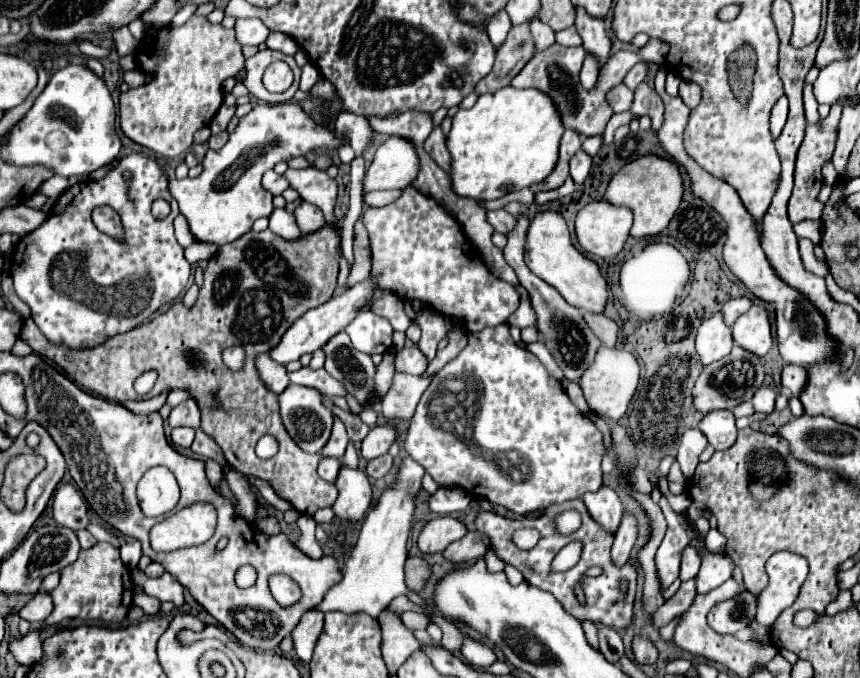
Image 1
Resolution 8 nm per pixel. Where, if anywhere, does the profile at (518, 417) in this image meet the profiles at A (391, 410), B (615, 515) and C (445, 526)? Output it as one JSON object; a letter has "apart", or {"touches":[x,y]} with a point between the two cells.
{"A":{"touches":[420,397]},"B":{"touches":[591,492]},"C":"apart"}

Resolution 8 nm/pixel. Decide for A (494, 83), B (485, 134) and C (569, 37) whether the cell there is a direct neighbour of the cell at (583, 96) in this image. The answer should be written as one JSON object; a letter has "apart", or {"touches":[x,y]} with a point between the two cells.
{"A":{"touches":[522,67]},"B":{"touches":[549,97]},"C":{"touches":[566,45]}}

